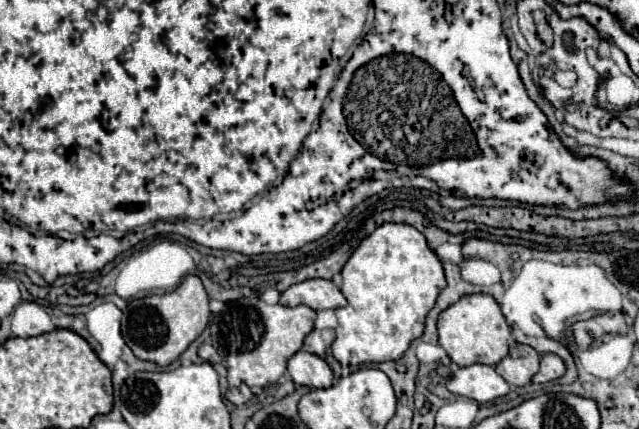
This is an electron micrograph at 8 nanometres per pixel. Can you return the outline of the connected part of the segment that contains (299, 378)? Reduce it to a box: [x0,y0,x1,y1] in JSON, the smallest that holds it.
[288,351,332,389]

